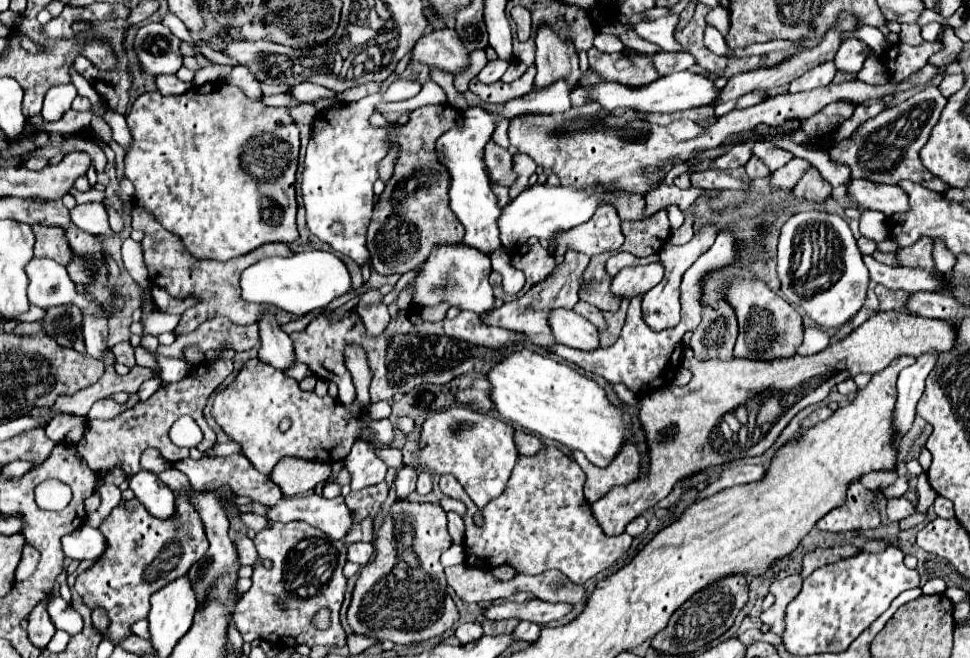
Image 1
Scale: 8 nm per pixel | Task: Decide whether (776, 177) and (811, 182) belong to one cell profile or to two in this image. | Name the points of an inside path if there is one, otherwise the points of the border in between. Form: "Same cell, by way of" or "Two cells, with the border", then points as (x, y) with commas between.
Two cells, with the border (792, 189), (799, 183), (799, 180), (801, 180), (801, 178), (804, 176), (804, 173), (807, 173), (808, 169), (811, 169), (812, 167)

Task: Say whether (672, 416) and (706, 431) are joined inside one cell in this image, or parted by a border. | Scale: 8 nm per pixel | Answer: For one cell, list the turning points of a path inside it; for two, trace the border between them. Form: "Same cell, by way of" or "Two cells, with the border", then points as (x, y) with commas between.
Same cell, by way of (691, 419)

